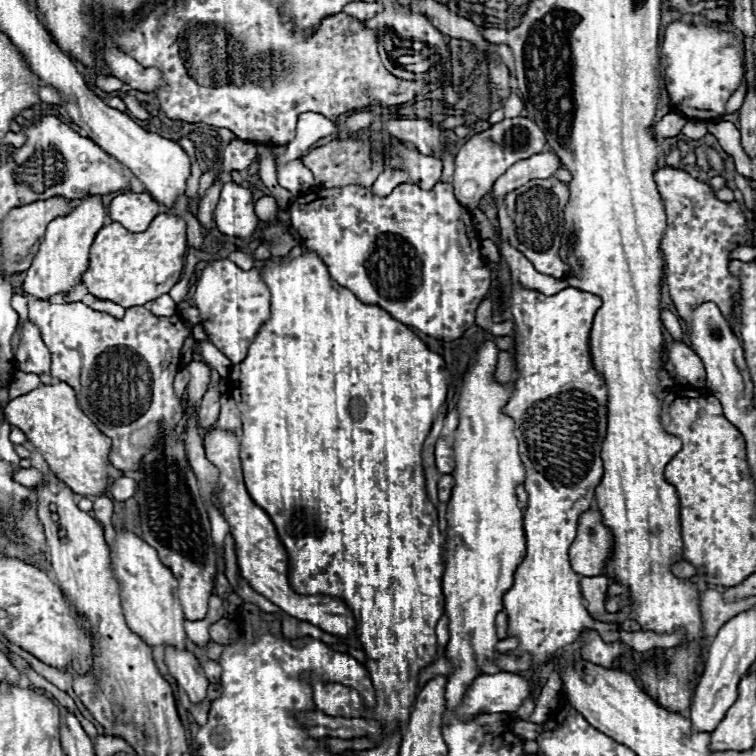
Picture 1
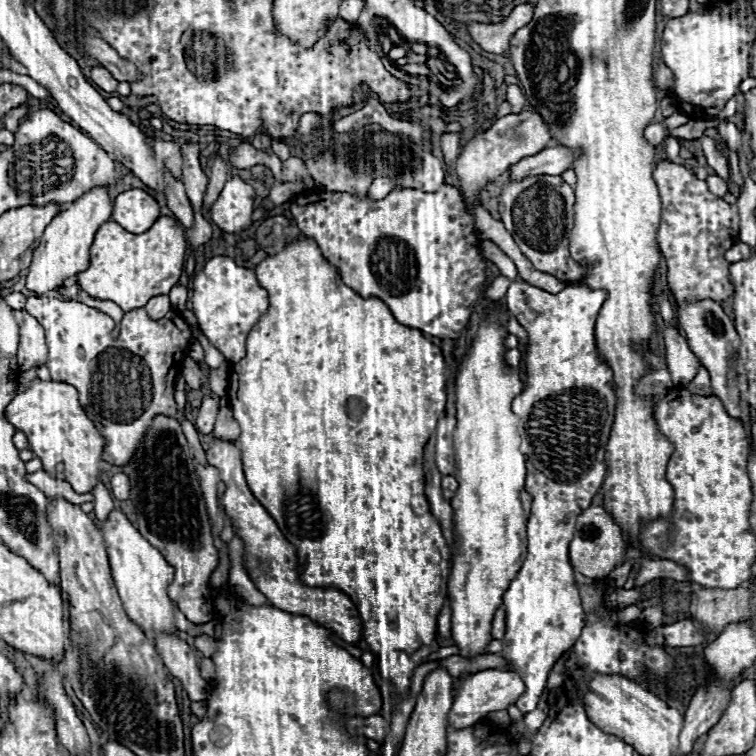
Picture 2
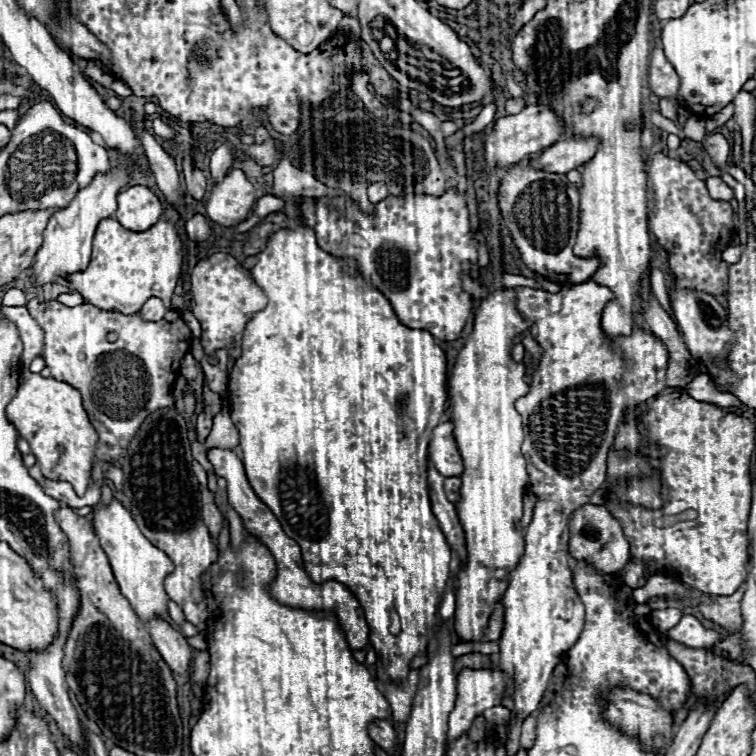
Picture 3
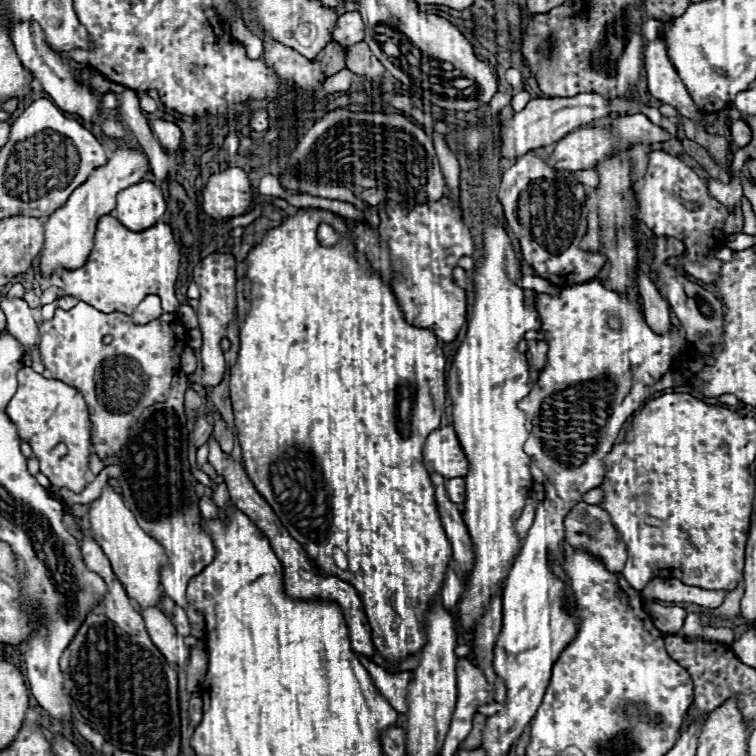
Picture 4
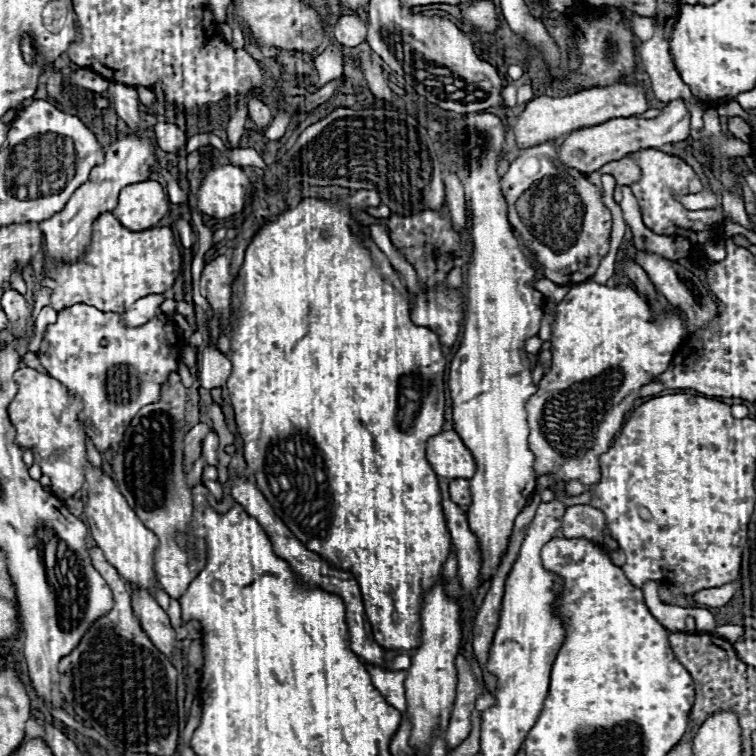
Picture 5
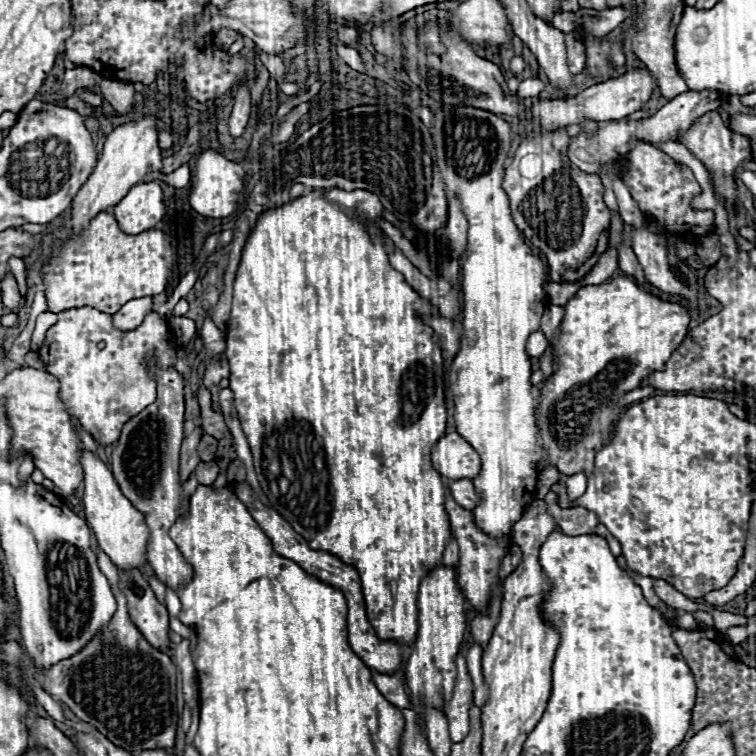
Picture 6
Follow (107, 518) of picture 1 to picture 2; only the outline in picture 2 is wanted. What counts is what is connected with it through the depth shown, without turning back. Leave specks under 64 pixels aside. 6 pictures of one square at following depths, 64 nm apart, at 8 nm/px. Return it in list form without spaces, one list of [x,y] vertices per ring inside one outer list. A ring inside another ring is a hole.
[[[99,482],[93,489],[95,500],[93,502],[93,512],[96,518],[100,521],[105,520],[108,514],[114,509],[113,498],[110,491],[104,486],[102,482]]]

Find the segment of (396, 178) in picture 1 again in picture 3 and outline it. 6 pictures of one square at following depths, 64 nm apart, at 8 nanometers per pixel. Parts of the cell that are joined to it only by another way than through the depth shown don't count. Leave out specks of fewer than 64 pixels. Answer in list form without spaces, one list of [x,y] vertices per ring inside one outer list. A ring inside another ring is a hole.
[[[370,184],[368,186],[368,200],[372,204],[378,204],[380,200],[384,200],[388,196],[388,188],[386,184]]]

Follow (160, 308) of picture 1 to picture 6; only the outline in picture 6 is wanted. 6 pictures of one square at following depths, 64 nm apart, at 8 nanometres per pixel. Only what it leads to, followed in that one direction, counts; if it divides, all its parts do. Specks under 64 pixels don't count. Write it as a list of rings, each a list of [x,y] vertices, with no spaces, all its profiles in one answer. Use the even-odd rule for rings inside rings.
[[[146,296],[146,298],[136,298],[136,300],[130,300],[126,302],[114,316],[112,316],[112,324],[114,328],[118,330],[130,330],[130,328],[136,328],[138,324],[142,324],[146,312],[152,312],[152,298]]]

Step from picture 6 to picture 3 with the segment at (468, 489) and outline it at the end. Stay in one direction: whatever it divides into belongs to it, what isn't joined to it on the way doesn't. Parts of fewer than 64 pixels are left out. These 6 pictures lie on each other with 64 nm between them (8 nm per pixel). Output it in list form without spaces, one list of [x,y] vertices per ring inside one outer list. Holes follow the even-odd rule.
[[[456,476],[444,480],[444,490],[446,490],[446,496],[448,496],[450,502],[456,502],[458,492],[460,492],[460,484],[462,484],[462,482],[460,482],[460,478],[456,478]]]

